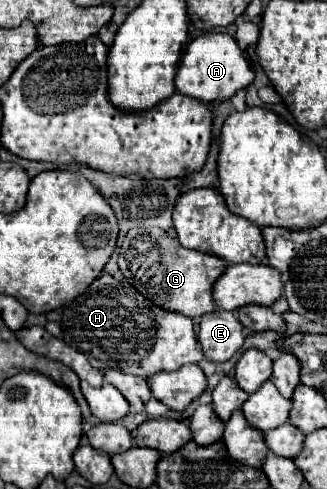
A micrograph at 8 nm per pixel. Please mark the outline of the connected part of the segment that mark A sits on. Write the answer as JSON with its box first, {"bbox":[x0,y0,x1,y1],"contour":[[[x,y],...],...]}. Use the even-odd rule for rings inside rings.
{"bbox":[176,32,254,102],"contour":[[[208,32],[192,40],[182,56],[176,74],[176,90],[202,102],[216,102],[232,98],[240,88],[250,86],[254,72],[250,70],[247,53],[238,46],[234,36],[226,32]]]}

